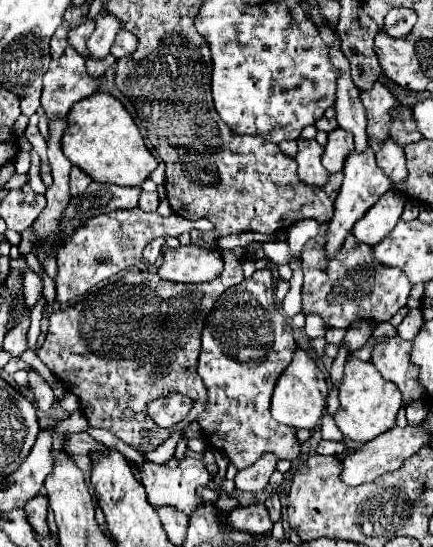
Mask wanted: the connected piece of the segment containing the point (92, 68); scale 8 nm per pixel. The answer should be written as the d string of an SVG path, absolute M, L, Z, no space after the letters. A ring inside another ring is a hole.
M109 54L105 60L101 60L101 62L87 60L87 64L85 64L85 66L87 66L87 74L89 74L89 76L93 76L93 78L95 78L95 76L99 78L99 76L103 76L103 74L105 74L105 70L107 70L113 62L115 62L115 58L113 58L111 54Z

